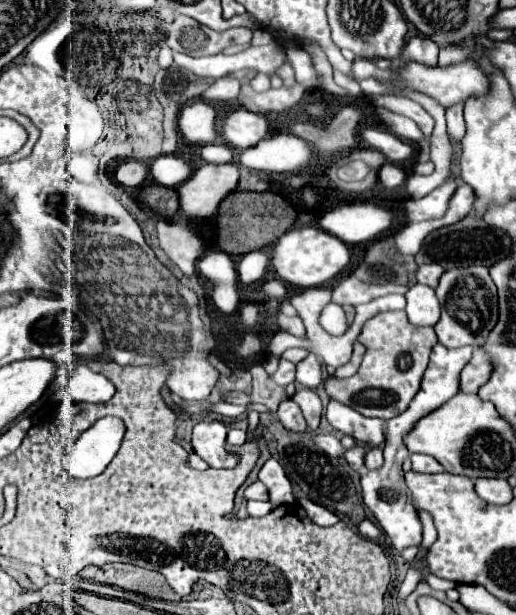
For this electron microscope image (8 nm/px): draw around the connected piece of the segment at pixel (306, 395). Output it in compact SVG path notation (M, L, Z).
M302 388L292 396L292 400L298 402L298 406L302 408L310 430L316 430L320 424L320 416L322 416L322 402L320 402L318 394L310 388Z

